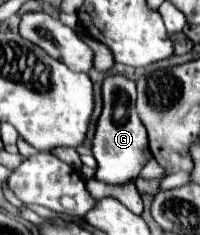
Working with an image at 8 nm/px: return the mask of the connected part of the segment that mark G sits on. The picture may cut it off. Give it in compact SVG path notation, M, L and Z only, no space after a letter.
M105 75L101 93L103 93L103 109L91 139L91 151L97 161L95 179L107 185L125 185L135 181L141 169L151 159L145 153L147 149L145 127L141 125L141 119L137 117L135 111L135 81L125 75Z

